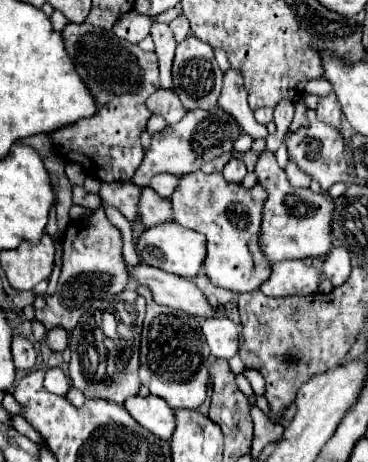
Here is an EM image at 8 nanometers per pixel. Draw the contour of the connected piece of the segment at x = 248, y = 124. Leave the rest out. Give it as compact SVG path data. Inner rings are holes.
M232 67L224 75L224 87L222 95L218 99L218 105L230 113L230 117L240 125L240 131L250 135L252 139L266 139L268 131L262 123L258 123L252 115L252 109L246 101L246 89L242 85L242 75L234 71Z

